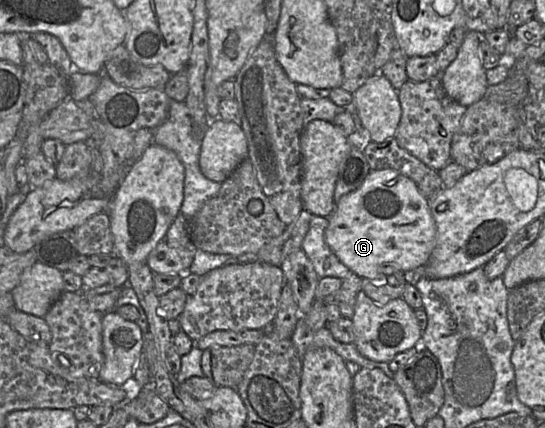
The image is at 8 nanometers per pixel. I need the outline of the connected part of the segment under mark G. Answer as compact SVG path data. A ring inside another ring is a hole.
M371 170L358 189L344 195L335 204L334 211L327 218L326 243L338 259L360 278L385 280L386 275L380 273L380 267L385 265L398 267L402 272L411 271L427 262L435 245L436 224L429 200L413 180L397 170Z

